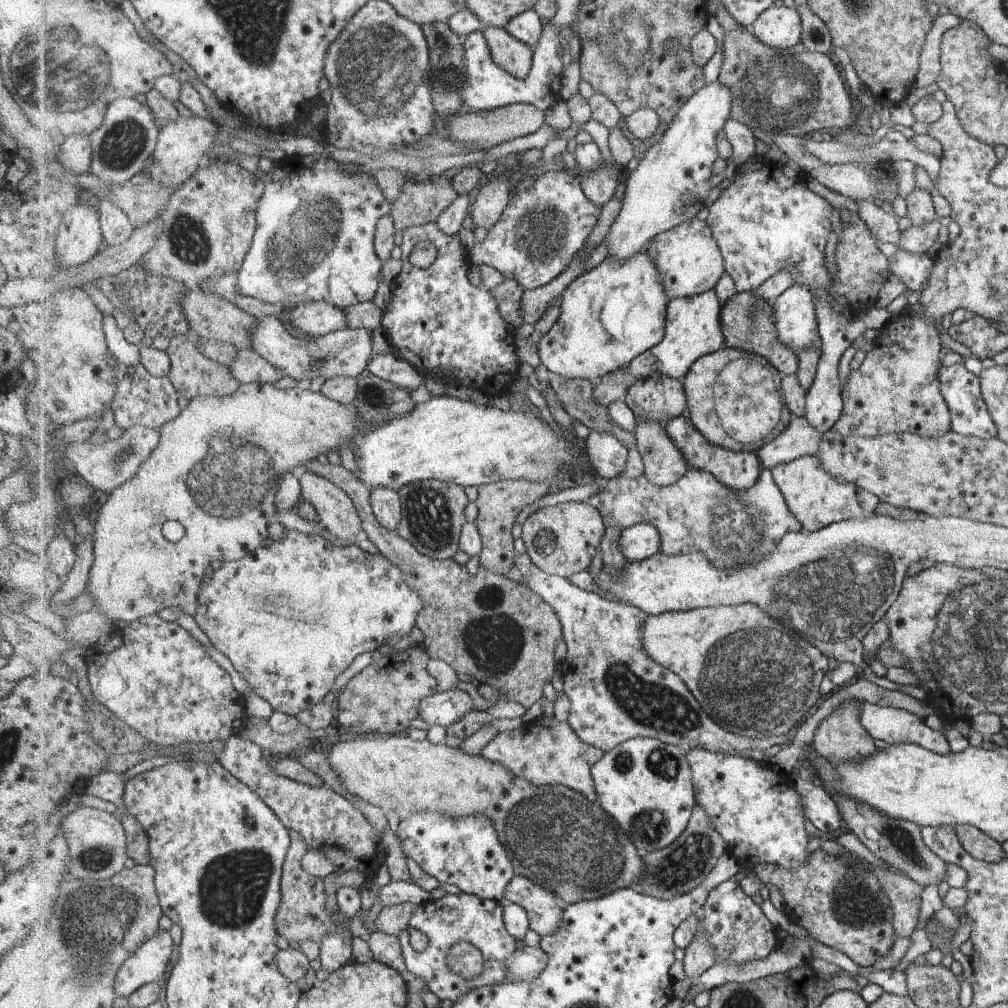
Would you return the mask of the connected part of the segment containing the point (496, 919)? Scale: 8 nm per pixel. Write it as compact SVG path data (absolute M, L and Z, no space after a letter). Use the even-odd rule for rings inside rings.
M460 893L446 894L441 899L417 905L408 928L416 929L427 936L427 948L422 952L411 946L411 932L403 930L398 938L403 948L405 964L417 978L421 976L439 1000L465 997L469 990L500 984L508 977L508 958L517 950L517 939L513 937L505 925L505 906L503 902L481 899L479 896ZM459 942L471 942L479 948L484 956L483 974L473 980L462 978L449 965L449 950Z

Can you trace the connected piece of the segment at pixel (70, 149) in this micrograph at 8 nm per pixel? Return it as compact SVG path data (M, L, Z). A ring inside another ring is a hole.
M83 134L65 137L61 143L63 166L72 176L91 172L94 151L90 136Z

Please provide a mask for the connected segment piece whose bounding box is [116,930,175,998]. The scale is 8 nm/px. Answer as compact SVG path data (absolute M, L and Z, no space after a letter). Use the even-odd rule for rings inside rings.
M161 930L124 963L116 978L116 997L128 998L151 982L167 978L165 970L171 963L175 942L169 930Z

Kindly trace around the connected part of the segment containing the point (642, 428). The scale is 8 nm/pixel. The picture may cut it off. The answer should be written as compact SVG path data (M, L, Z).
M638 421L637 430L633 437L637 440L637 448L643 462L645 464L645 476L649 478L653 484L657 486L671 486L681 481L690 470L689 461L685 458L685 454L681 452L680 448L673 442L671 436L668 434L667 425L662 421Z

